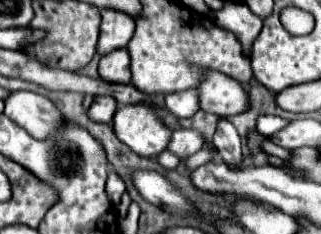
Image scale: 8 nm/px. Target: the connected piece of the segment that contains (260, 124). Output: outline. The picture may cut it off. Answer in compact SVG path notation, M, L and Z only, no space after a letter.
M259 116L257 120L257 132L265 138L269 138L271 134L275 134L277 130L285 128L289 122L283 120L283 118L277 118L277 116Z

